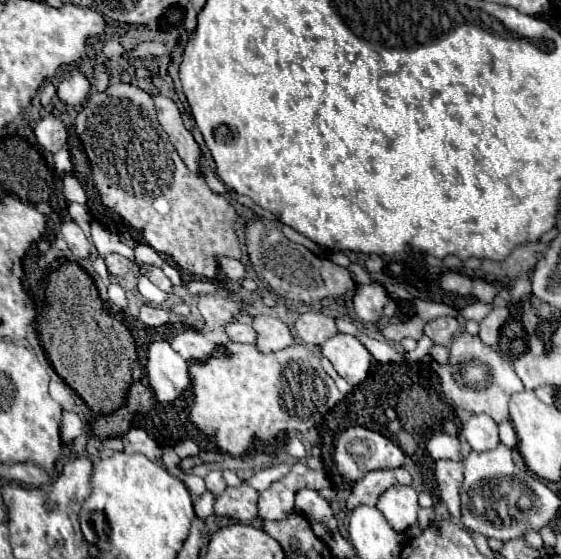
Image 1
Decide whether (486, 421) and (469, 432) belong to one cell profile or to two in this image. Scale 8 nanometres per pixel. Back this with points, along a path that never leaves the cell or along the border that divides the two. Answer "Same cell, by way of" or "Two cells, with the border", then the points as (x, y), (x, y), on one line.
Same cell, by way of (476, 424)

